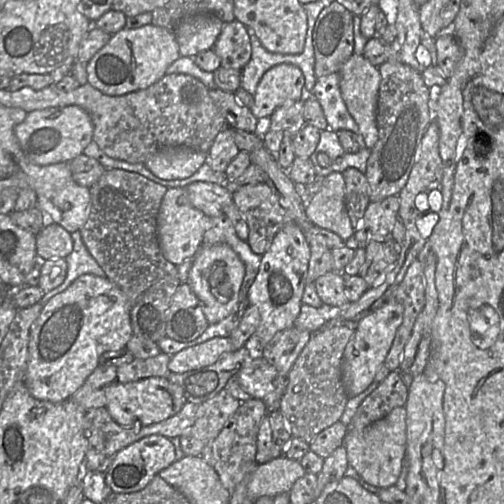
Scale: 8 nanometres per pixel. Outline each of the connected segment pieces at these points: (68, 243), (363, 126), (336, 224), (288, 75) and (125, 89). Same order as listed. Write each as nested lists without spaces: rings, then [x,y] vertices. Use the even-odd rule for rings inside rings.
[[[47,222],[35,237],[36,254],[41,261],[65,259],[73,250],[71,233],[59,224]]]
[[[353,54],[339,71],[340,91],[357,123],[363,144],[372,149],[378,140],[377,111],[381,75],[363,54]]]
[[[340,172],[324,178],[320,190],[305,206],[307,218],[320,228],[337,234],[346,243],[352,243],[355,229],[345,205],[345,180]]]
[[[282,63],[270,68],[261,78],[253,95],[252,114],[266,122],[273,112],[287,104],[305,98],[305,79],[301,69]]]
[[[152,24],[139,28],[124,27],[113,34],[109,42],[87,63],[88,84],[109,96],[120,96],[143,90],[163,78],[166,75],[167,68],[180,56],[179,45],[174,31]]]

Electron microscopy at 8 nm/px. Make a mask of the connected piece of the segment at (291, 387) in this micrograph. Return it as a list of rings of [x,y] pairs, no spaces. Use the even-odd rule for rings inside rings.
[[[339,325],[312,332],[309,342],[295,361],[280,402],[281,414],[292,437],[310,444],[320,432],[340,421],[349,399],[342,381],[342,358],[354,331]]]

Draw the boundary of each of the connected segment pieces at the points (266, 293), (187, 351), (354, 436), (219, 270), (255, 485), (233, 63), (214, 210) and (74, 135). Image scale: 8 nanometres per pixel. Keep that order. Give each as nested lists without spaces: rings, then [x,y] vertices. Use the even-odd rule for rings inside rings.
[[[294,221],[286,224],[275,235],[271,246],[262,255],[258,274],[248,291],[250,305],[256,306],[261,315],[261,322],[255,332],[258,350],[267,345],[278,332],[294,327],[307,284],[310,256],[310,246]]]
[[[214,337],[204,343],[188,347],[171,356],[168,369],[172,373],[186,373],[214,364],[224,353],[236,351],[229,337]]]
[[[394,408],[385,417],[371,423],[362,430],[349,429],[344,437],[348,464],[368,484],[381,488],[394,486],[400,476],[406,453],[406,408]]]
[[[228,244],[201,247],[192,260],[187,283],[202,303],[209,324],[220,322],[236,310],[244,276],[245,265]]]
[[[282,455],[257,466],[247,485],[247,497],[256,502],[262,496],[274,498],[289,493],[295,481],[305,474],[299,461]]]
[[[237,20],[224,23],[212,49],[220,58],[222,67],[242,70],[251,59],[247,27]]]
[[[198,181],[185,187],[192,206],[208,217],[220,217],[223,207],[233,202],[233,191],[224,184]]]
[[[68,105],[35,110],[27,114],[26,119],[14,128],[14,133],[26,157],[34,164],[45,166],[60,162],[70,162],[83,153],[84,148],[93,141],[94,125],[89,114],[81,107]]]

